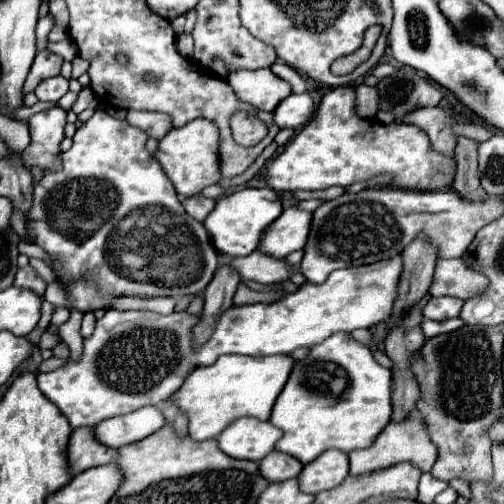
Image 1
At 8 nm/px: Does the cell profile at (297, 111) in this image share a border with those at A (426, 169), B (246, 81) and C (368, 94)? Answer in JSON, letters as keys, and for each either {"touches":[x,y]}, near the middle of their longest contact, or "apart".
{"A":{"touches":[308,121]},"B":{"touches":[281,102]},"C":"apart"}

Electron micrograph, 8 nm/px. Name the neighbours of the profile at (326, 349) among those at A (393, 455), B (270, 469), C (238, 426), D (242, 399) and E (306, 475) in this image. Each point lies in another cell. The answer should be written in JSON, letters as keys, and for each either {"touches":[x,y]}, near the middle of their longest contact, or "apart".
{"A":{"touches":[372,441]},"B":{"touches":[289,455]},"C":{"touches":[279,429]},"D":{"touches":[280,391]},"E":{"touches":[326,451]}}

